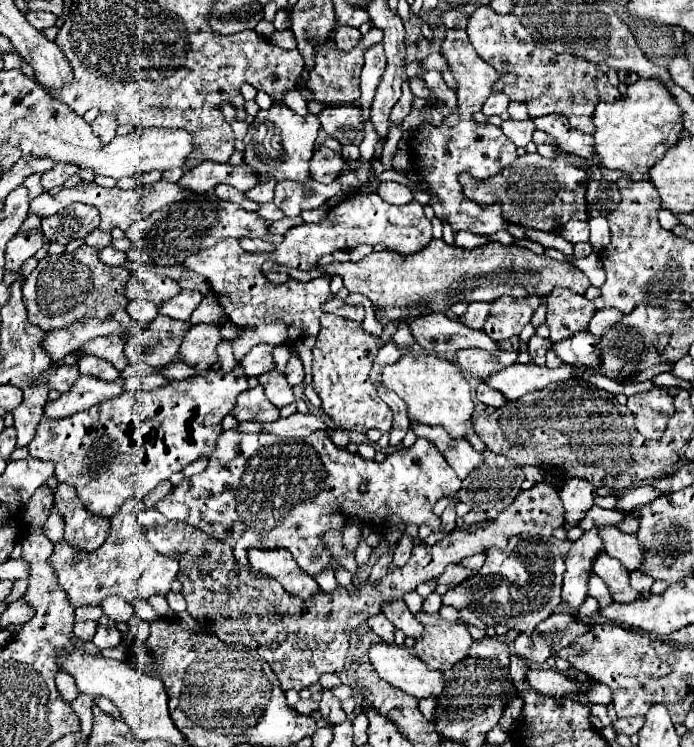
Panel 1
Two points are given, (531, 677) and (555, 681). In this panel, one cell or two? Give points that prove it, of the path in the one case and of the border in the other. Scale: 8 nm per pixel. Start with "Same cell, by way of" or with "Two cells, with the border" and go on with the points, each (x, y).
Same cell, by way of (544, 680)

